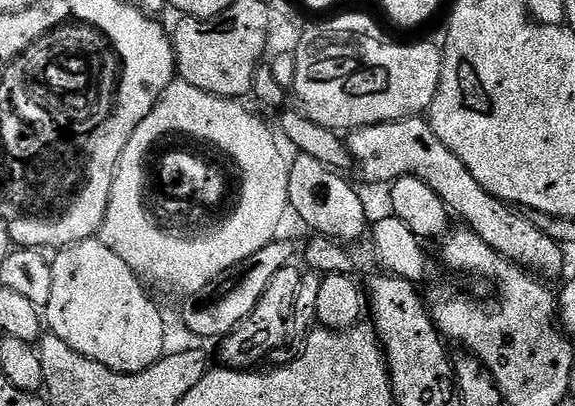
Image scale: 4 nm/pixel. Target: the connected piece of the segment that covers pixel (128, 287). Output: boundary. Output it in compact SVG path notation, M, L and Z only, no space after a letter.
M99 237L63 247L57 254L60 255L51 259L54 281L50 287L50 300L42 310L51 334L70 344L74 352L119 374L137 374L165 357L164 314L156 307L155 300L144 291L146 286L140 275L131 270L122 256L110 252Z

